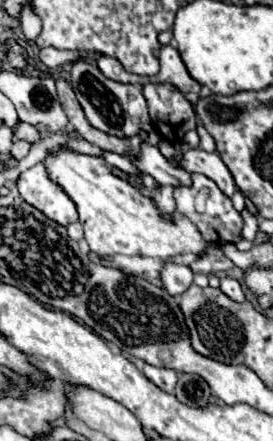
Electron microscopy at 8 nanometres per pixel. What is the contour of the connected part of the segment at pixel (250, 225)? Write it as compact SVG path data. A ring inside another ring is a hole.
M245 210L245 212L243 212L243 220L245 220L245 224L243 224L243 234L245 234L247 240L253 240L253 238L255 238L255 232L257 232L257 218L255 218L249 210Z

